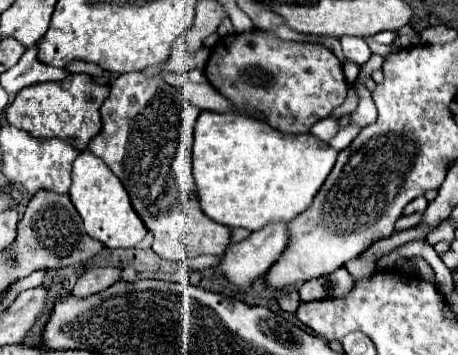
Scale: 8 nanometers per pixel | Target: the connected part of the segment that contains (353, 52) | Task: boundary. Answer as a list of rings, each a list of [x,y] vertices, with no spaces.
[[[344,36],[342,38],[342,50],[344,50],[344,56],[356,64],[366,64],[368,58],[372,56],[368,44],[362,40],[362,38],[356,38],[356,36]]]

